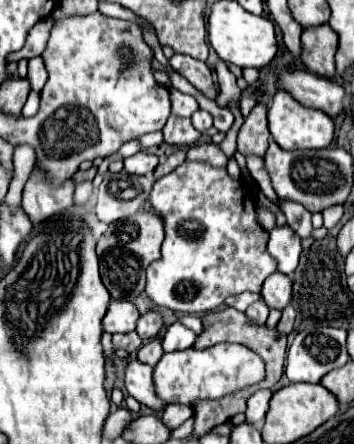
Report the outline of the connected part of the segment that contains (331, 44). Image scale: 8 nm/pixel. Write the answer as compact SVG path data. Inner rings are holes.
M328 23L306 27L302 31L302 63L320 77L334 75L334 53L338 47L338 35Z

